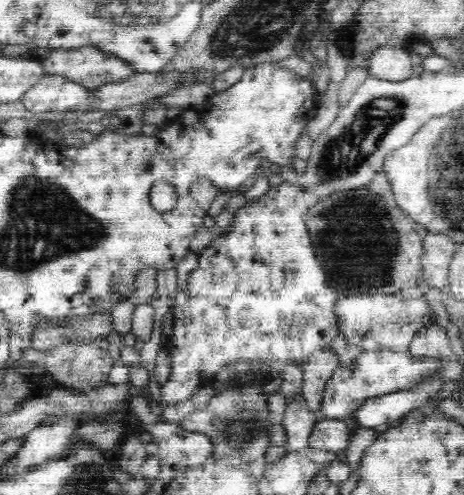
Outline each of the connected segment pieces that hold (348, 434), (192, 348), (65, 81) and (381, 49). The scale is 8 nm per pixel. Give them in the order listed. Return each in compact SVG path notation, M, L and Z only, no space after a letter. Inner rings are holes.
M356 412L344 419L320 418L313 429L309 445L311 448L323 449L335 454L346 452L362 428Z
M281 182L278 188L269 189L264 196L254 199L246 208L238 210L231 232L226 234L226 236L217 237L204 250L198 253L198 267L189 274L187 289L177 293L175 304L171 308L174 317L174 328L172 329L172 336L169 336L168 339L167 351L170 355L172 368L170 368L168 381L162 386L157 386L160 401L164 406L176 406L178 402L183 402L190 398L195 388L210 384L214 380L214 374L219 372L224 364L228 364L232 360L248 358L248 360L254 360L254 362L260 364L262 370L266 371L267 367L263 364L265 362L267 364L280 364L281 366L284 364L284 360L291 360L292 362L295 360L296 363L300 363L322 345L328 344L332 338L340 335L341 326L338 322L338 309L336 309L338 308L339 299L336 296L336 290L332 290L326 284L324 270L322 270L318 259L315 257L315 252L312 250L311 238L304 220L307 206L304 204L302 196L304 196L304 191Z
M44 74L42 78L24 94L24 98L22 98L21 101L24 107L26 107L26 110L36 115L43 111L65 112L70 110L70 108L78 108L78 106L80 106L80 108L86 108L88 98L90 98L88 89L76 81L72 81L72 78L60 74Z
M388 43L379 44L368 55L371 77L382 80L402 80L414 74L412 62L405 46Z

